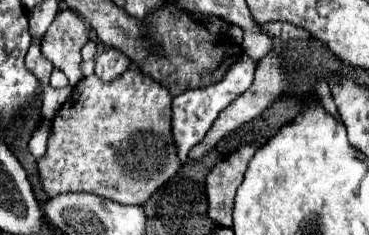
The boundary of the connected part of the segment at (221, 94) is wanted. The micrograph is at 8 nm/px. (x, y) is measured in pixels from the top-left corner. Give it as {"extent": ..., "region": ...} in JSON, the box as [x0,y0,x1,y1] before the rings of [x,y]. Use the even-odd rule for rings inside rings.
{"extent":[171,52,257,162],"region":[[[245,52],[243,56],[227,70],[225,78],[221,78],[215,84],[209,84],[205,88],[193,88],[187,90],[179,96],[173,98],[171,104],[171,126],[173,126],[173,138],[175,138],[175,146],[177,146],[177,154],[179,158],[185,162],[187,160],[187,152],[203,140],[203,136],[207,134],[207,130],[211,128],[213,120],[219,116],[221,110],[225,110],[235,98],[239,98],[251,84],[253,84],[253,74],[255,74],[257,62],[253,62],[253,58],[249,58]]]}

